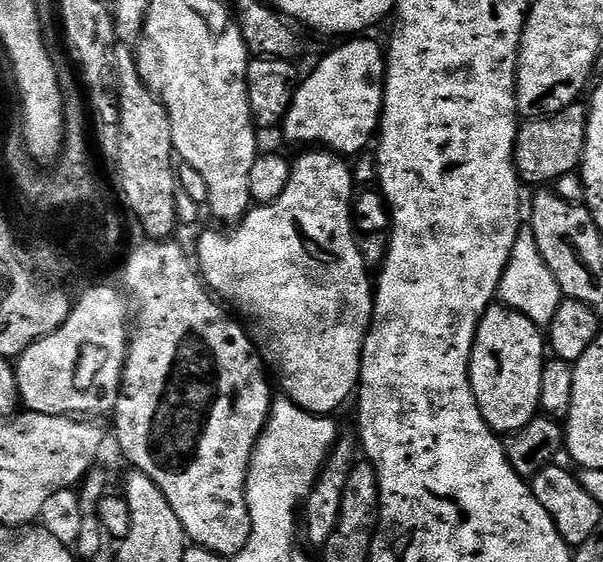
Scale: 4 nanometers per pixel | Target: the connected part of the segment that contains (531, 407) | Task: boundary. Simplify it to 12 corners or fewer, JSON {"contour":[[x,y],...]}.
{"contour":[[503,303],[476,328],[468,374],[497,435],[541,412],[546,337]]}

